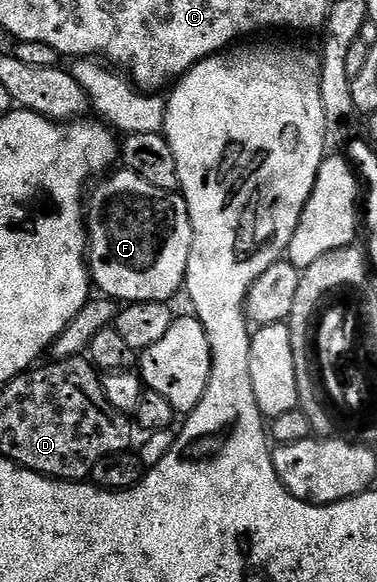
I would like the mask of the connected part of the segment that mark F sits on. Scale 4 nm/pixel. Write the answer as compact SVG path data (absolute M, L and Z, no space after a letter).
M118 170L118 174L102 177L87 198L87 265L92 285L96 289L98 286L104 297L121 304L169 302L177 293L182 293L193 243L185 196L180 192L155 188L155 184L147 184L143 176L135 176L130 170Z

